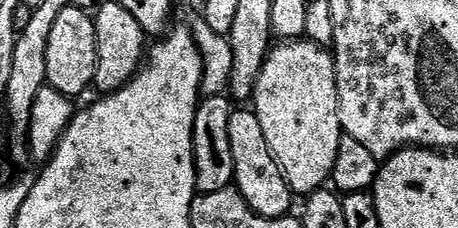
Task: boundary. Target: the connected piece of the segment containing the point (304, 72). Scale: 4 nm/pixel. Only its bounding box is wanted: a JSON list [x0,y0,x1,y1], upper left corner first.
[254,38,342,198]

